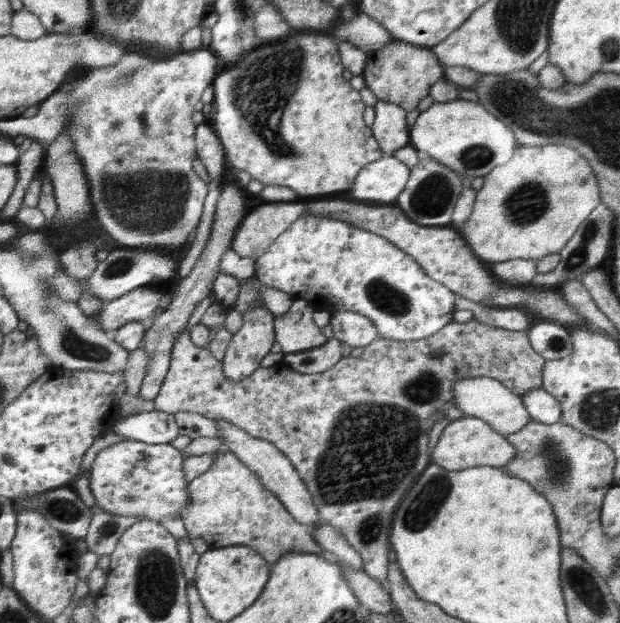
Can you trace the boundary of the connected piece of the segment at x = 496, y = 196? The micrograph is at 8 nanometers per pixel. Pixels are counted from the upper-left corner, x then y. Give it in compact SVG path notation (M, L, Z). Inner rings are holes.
M565 144L519 145L508 162L493 168L484 176L484 184L476 193L474 209L463 228L457 231L474 255L486 264L513 259L531 259L536 263L547 255L558 254L600 202L597 176L593 174L587 159L576 149Z

